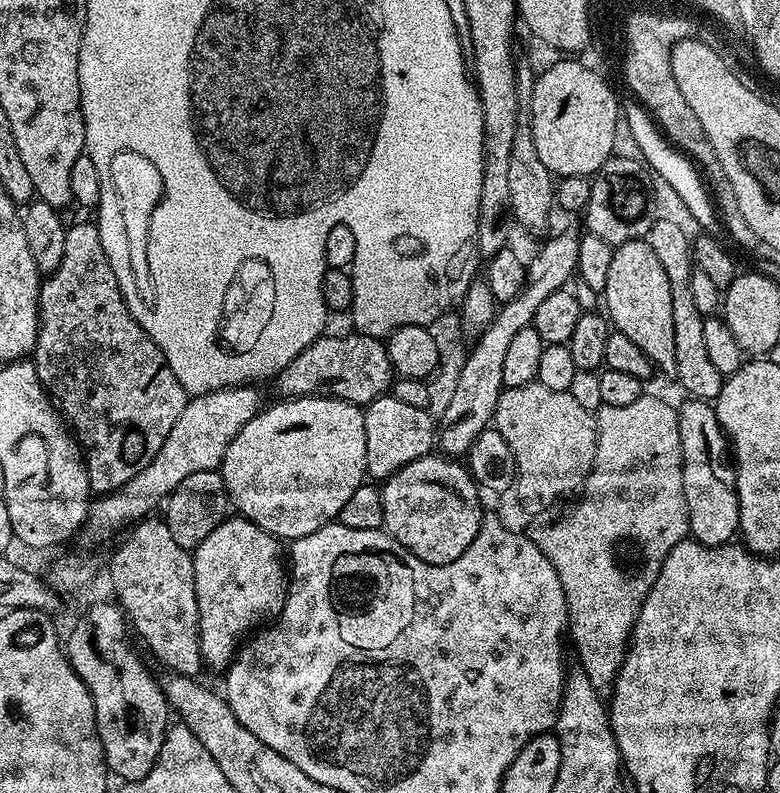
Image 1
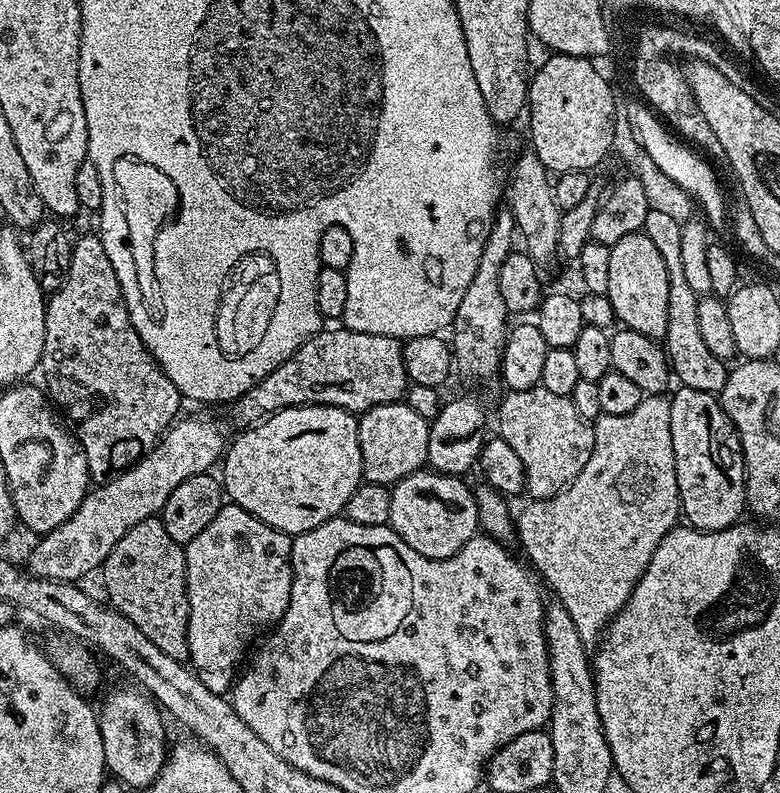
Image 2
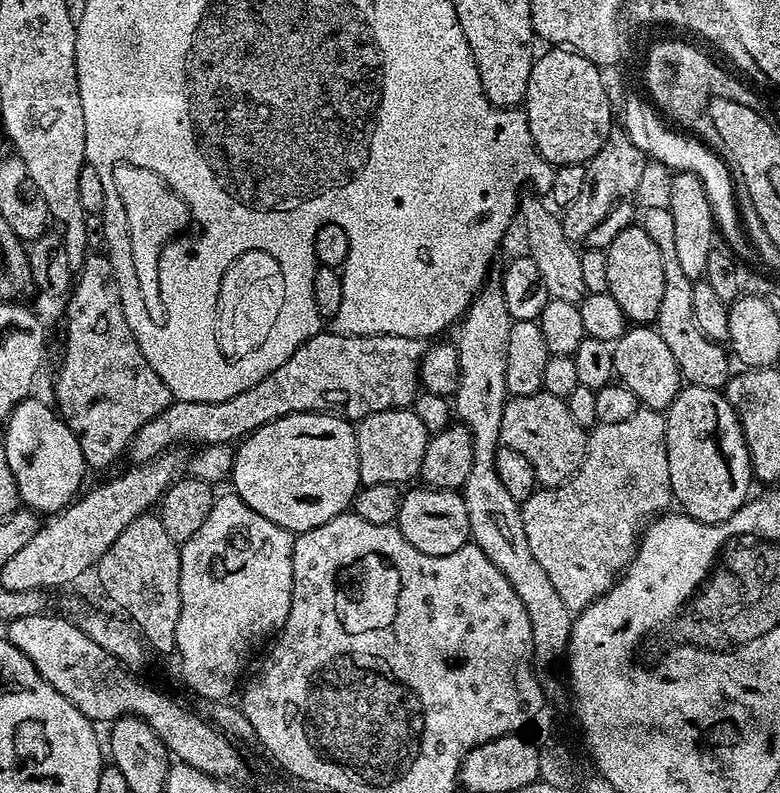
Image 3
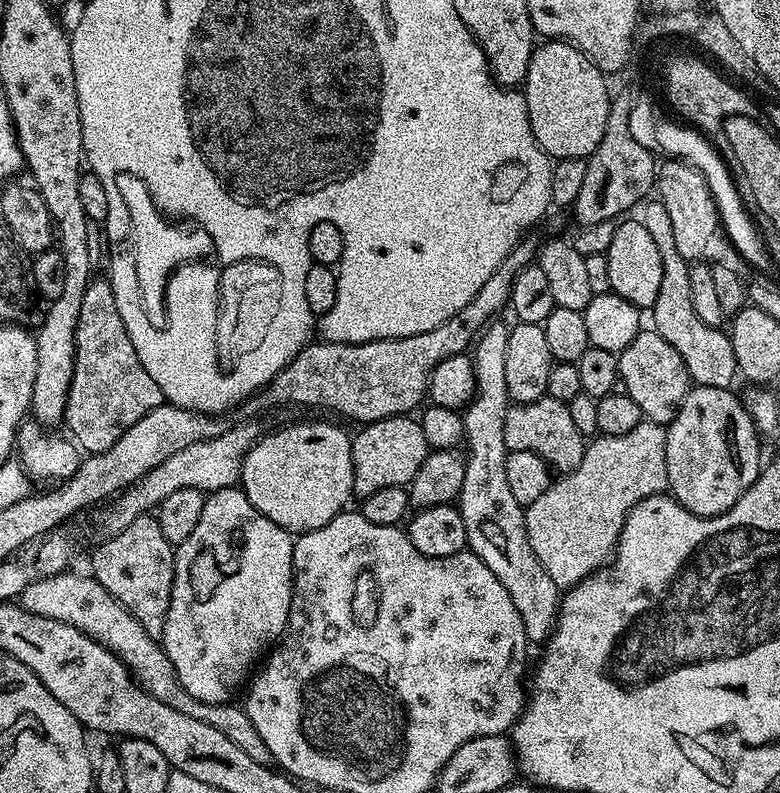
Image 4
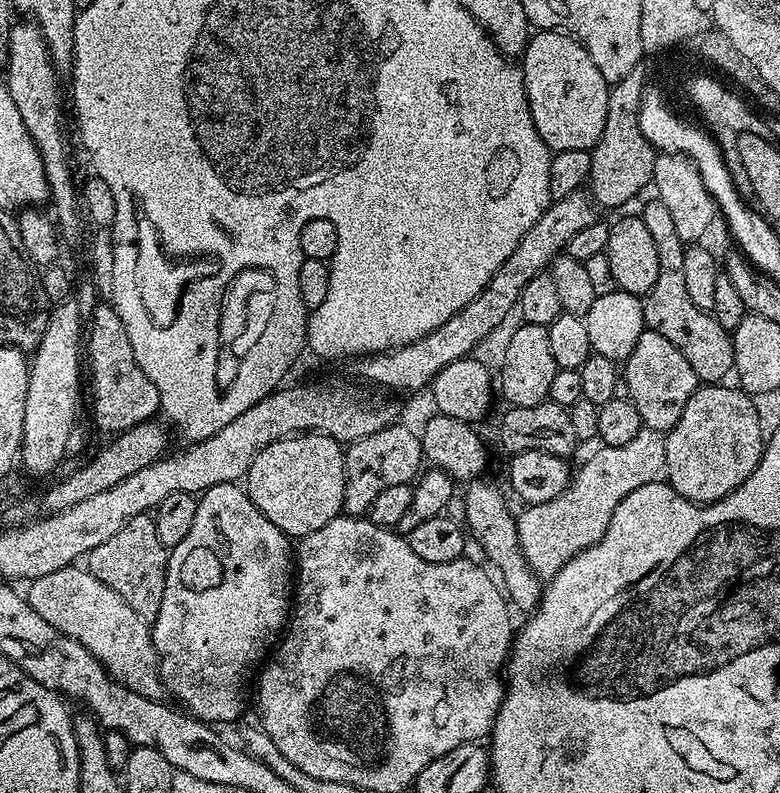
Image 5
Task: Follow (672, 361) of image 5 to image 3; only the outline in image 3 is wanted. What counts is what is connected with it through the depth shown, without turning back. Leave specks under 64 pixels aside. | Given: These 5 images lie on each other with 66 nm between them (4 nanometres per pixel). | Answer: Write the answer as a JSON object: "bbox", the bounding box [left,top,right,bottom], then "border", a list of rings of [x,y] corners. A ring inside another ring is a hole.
{"bbox":[612,327,682,410],"border":[[[629,327],[612,344],[612,353],[615,379],[634,390],[643,407],[667,410],[672,405],[682,387],[682,377],[678,362],[674,362],[674,354],[670,354],[666,342],[662,342],[662,334],[658,334],[655,327]]]}

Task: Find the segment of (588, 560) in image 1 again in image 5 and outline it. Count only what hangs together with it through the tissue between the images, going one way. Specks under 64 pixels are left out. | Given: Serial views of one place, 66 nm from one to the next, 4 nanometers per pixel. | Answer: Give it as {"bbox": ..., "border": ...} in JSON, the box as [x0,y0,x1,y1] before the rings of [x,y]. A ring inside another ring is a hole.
{"bbox":[516,427,665,581],"border":[[[643,427],[631,442],[626,442],[626,446],[597,447],[597,452],[580,469],[578,467],[575,469],[568,488],[562,490],[558,498],[550,498],[550,502],[529,504],[523,509],[524,513],[516,516],[520,552],[541,581],[551,580],[558,574],[558,570],[562,570],[562,566],[566,566],[566,562],[570,562],[579,552],[592,548],[599,542],[602,534],[606,534],[606,526],[610,526],[610,518],[614,516],[614,510],[618,510],[618,502],[622,502],[626,494],[638,490],[638,486],[657,483],[665,475],[664,438],[665,433]]]}

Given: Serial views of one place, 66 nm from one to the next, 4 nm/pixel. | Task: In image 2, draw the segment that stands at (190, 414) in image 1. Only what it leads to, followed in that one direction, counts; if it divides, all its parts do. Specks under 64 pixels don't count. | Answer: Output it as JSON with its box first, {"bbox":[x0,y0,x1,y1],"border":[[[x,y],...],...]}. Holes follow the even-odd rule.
{"bbox":[27,416,226,581],"border":[[[186,416],[177,419],[137,464],[111,480],[97,483],[62,526],[43,533],[28,556],[27,571],[39,580],[83,581],[83,576],[103,565],[126,530],[134,530],[138,522],[163,513],[166,498],[170,498],[186,478],[205,475],[215,464],[217,467],[226,451],[223,430],[208,416]]]}

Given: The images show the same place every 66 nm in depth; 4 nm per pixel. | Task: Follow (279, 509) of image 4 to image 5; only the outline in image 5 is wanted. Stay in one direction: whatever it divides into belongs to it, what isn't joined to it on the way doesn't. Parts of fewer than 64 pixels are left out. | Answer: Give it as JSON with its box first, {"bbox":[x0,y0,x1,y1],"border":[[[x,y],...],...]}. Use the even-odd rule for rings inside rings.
{"bbox":[246,434,344,538],"border":[[[297,434],[279,440],[262,450],[250,466],[246,477],[248,497],[289,538],[303,538],[322,530],[326,522],[341,515],[344,506],[344,453],[340,441],[319,434]]]}

